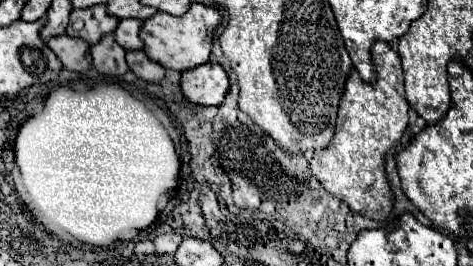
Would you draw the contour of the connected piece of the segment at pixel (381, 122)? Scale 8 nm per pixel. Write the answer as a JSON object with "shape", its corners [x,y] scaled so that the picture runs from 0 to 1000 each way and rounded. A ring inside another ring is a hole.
{"shape":[[[793,162],[784,184],[797,259],[797,312],[780,320],[763,305],[746,259],[729,350],[717,387],[717,440],[708,515],[691,560],[666,568],[658,598],[658,643],[687,718],[717,741],[751,801],[814,831],[831,786],[835,741],[814,650],[814,583],[852,515],[865,462],[865,387],[852,365],[852,267],[848,222],[822,162]]]}

